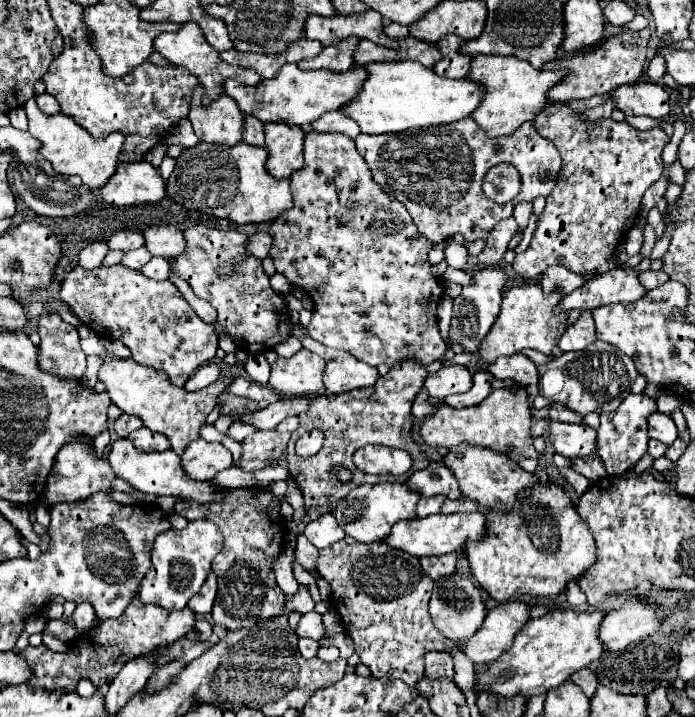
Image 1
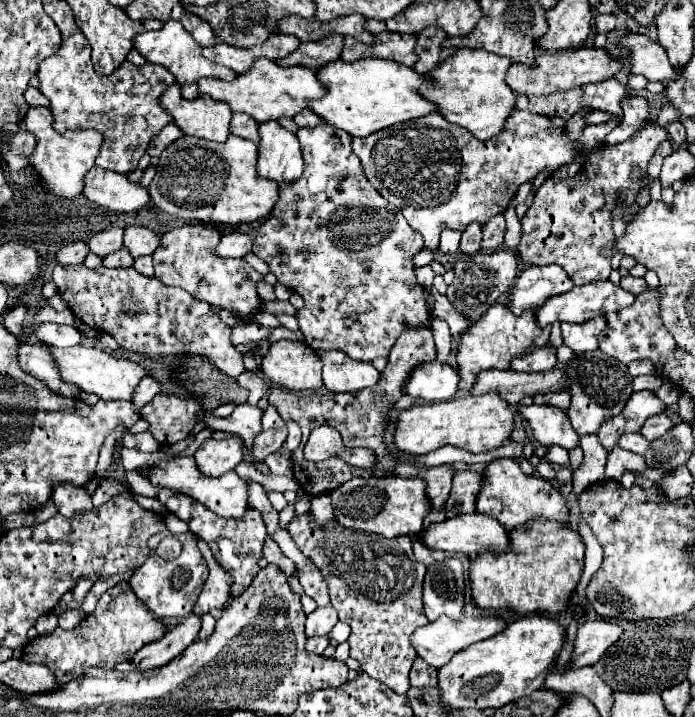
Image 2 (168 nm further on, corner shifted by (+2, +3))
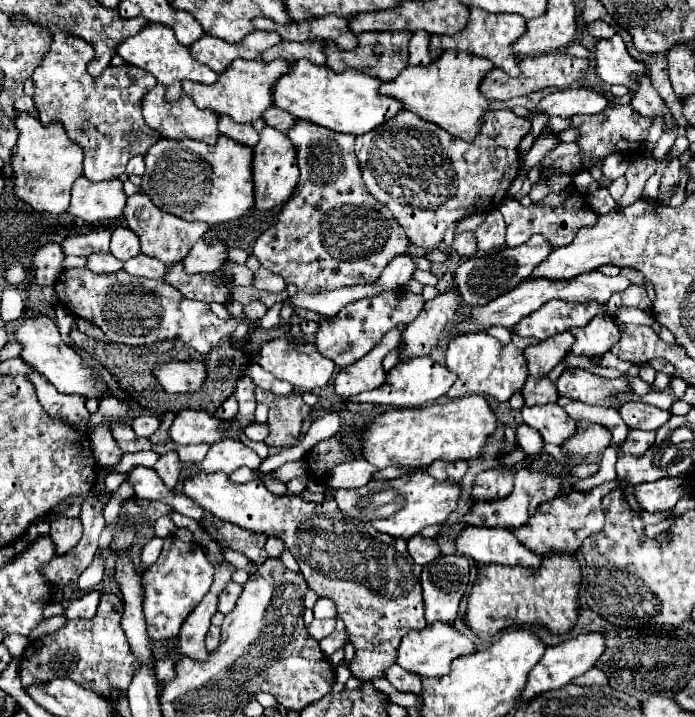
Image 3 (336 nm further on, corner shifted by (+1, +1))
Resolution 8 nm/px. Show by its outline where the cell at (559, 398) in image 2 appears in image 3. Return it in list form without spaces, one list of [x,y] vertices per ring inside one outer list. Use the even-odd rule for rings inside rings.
[[[531,375],[527,377],[523,389],[523,399],[525,399],[525,405],[545,405],[545,403],[555,403],[559,393],[553,385],[553,381],[549,381],[547,377],[545,379],[533,379]]]

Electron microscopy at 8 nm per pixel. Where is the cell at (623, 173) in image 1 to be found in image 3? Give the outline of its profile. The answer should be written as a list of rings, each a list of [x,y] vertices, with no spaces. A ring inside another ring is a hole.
[[[505,197],[505,203],[501,203],[499,211],[505,217],[505,225],[507,226],[505,243],[507,247],[521,245],[531,235],[541,233],[543,237],[549,239],[549,243],[553,245],[553,249],[557,249],[557,247],[569,245],[571,239],[577,235],[577,231],[581,227],[593,225],[597,221],[597,215],[591,211],[591,207],[587,205],[585,197],[571,197],[567,203],[563,203],[563,205],[555,207],[555,209],[551,209],[551,207],[535,207],[535,205],[523,207],[519,201],[513,201],[511,197]]]

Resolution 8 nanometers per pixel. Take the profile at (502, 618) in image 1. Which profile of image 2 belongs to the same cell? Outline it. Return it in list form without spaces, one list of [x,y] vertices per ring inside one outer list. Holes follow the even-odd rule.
[[[482,615],[482,617],[462,617],[462,619],[450,619],[450,617],[440,617],[432,623],[428,623],[426,627],[420,627],[414,631],[412,635],[412,645],[418,653],[418,657],[422,657],[428,665],[440,669],[442,665],[446,665],[454,653],[458,653],[460,649],[466,649],[468,645],[474,645],[478,641],[484,641],[496,633],[502,633],[506,629],[506,621],[500,615]]]

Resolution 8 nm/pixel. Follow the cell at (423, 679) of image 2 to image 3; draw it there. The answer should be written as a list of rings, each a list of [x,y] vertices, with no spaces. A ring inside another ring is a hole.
[[[397,663],[389,667],[389,671],[385,671],[385,679],[401,693],[415,693],[415,695],[421,693],[421,677],[403,671]]]

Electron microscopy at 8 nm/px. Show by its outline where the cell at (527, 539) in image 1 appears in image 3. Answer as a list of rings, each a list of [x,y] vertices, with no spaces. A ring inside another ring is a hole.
[[[547,555],[539,569],[481,565],[467,601],[467,621],[473,635],[489,639],[511,625],[541,625],[553,635],[567,633],[577,623],[581,567],[571,555]]]

